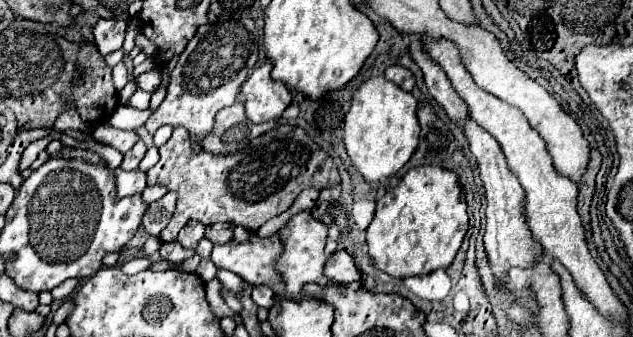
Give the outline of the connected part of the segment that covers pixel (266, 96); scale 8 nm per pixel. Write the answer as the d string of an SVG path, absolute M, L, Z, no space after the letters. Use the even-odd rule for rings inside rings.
M271 62L263 68L253 70L253 74L243 82L241 94L245 96L245 114L253 124L279 120L285 108L291 104L291 92L283 82L275 82L269 76Z

